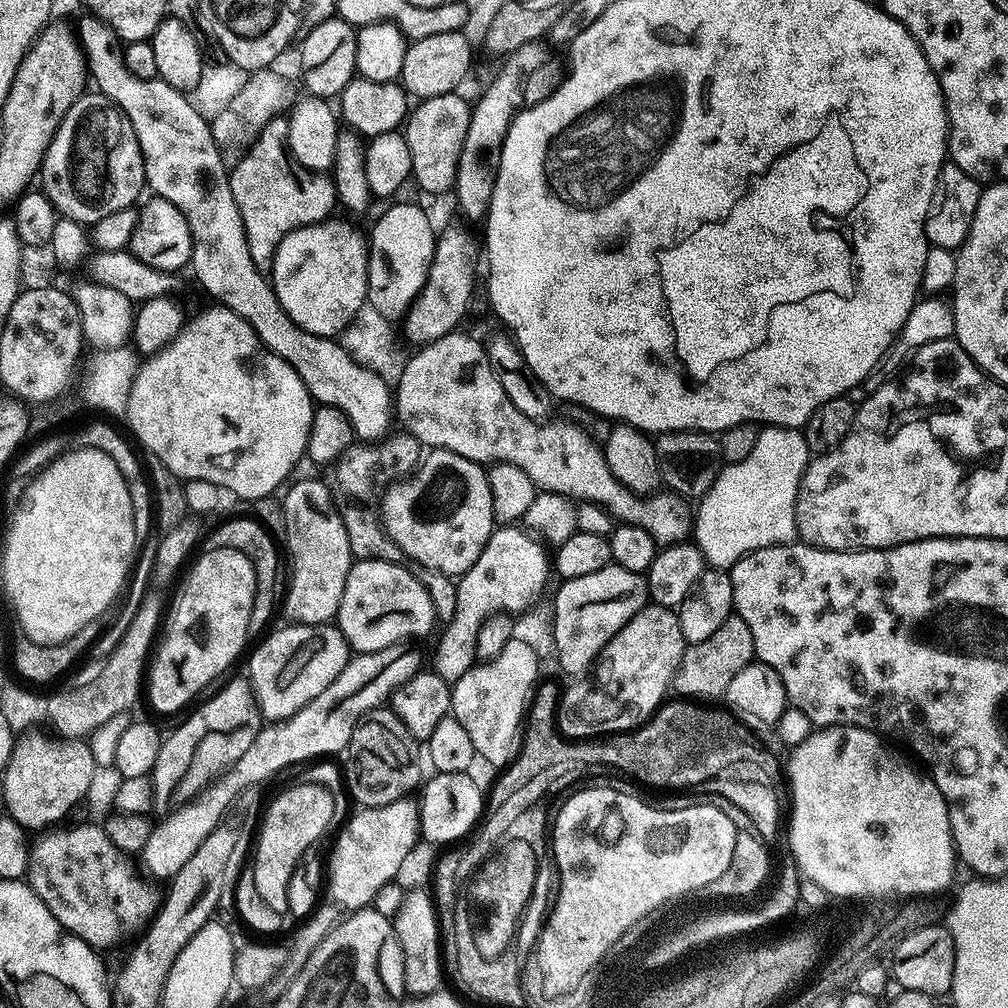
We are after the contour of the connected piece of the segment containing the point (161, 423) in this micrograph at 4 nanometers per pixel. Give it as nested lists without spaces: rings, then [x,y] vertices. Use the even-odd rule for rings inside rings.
[[[211,306],[201,316],[196,316],[187,321],[180,333],[159,352],[153,352],[139,365],[136,375],[133,378],[132,389],[129,392],[128,411],[126,422],[132,427],[131,435],[140,439],[139,447],[145,448],[145,453],[157,456],[176,477],[181,481],[190,479],[206,479],[212,482],[221,490],[233,492],[244,500],[255,502],[264,496],[272,496],[275,488],[280,483],[283,485],[289,479],[288,475],[296,468],[296,463],[305,459],[308,451],[308,439],[310,438],[310,422],[314,411],[312,395],[306,390],[302,378],[281,356],[271,352],[269,348],[260,343],[256,331],[243,320],[239,314],[232,312],[223,306]]]

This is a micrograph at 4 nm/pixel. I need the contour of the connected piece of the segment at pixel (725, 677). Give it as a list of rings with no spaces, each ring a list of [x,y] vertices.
[[[735,614],[725,618],[718,630],[697,644],[688,644],[684,649],[684,657],[676,671],[676,677],[672,679],[672,688],[675,695],[680,698],[691,698],[696,702],[716,702],[723,697],[726,686],[730,686],[730,681],[748,664],[753,663],[756,651],[754,650],[754,638],[750,634],[750,626],[742,622],[742,618]]]

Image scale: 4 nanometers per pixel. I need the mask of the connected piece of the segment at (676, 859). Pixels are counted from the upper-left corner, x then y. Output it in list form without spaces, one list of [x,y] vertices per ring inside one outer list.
[[[609,788],[582,790],[567,797],[556,812],[556,820],[554,816],[550,828],[550,852],[558,873],[560,893],[557,896],[555,893],[554,903],[534,945],[534,968],[542,978],[542,990],[546,994],[562,993],[572,988],[587,971],[588,965],[592,965],[640,913],[673,893],[712,880],[720,872],[725,873],[731,862],[738,830],[721,808],[710,802],[676,809],[655,808],[639,800],[638,796],[618,794],[618,790]]]

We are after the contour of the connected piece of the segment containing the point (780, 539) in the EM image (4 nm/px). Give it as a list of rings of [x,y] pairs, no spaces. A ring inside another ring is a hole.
[[[760,428],[758,442],[742,462],[724,464],[716,481],[707,485],[694,512],[694,540],[713,569],[728,570],[746,554],[797,539],[796,495],[810,453],[799,428]]]

